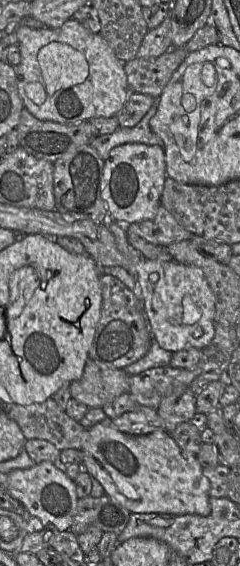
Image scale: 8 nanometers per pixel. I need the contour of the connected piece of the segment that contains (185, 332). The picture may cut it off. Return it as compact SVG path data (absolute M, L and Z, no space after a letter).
M143 257L136 266L136 279L151 334L162 349L174 353L186 348L202 350L210 344L215 334L215 296L200 268Z

